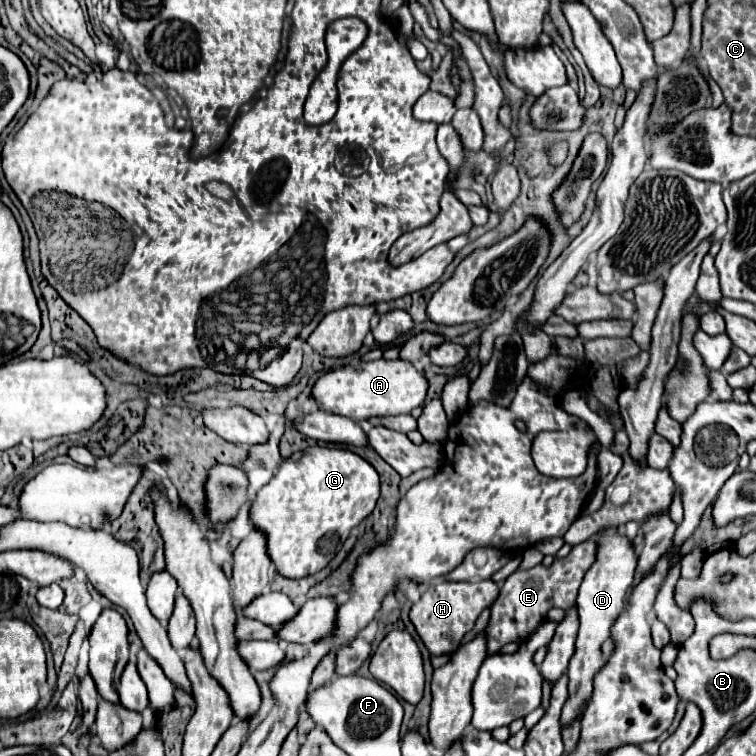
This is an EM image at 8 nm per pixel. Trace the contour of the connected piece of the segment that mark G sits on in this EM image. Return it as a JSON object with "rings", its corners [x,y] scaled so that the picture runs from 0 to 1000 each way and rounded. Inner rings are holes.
{"rings":[[[411,590],[374,608],[369,624],[356,635],[356,640],[351,640],[340,651],[329,683],[332,693],[353,709],[353,733],[364,746],[366,757],[377,765],[390,767],[427,754],[451,728],[462,704],[470,696],[475,696],[483,683],[493,677],[499,659],[501,659],[501,627],[488,611],[483,611],[478,603],[462,595]]]}

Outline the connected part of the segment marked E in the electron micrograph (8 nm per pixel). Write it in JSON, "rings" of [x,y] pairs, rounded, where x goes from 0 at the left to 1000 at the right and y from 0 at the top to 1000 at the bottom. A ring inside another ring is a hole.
{"rings":[[[782,714],[782,717],[769,717],[766,722],[758,722],[747,738],[742,741],[734,738],[734,743],[726,751],[713,746],[700,754],[679,757],[663,775],[660,791],[655,794],[655,802],[649,804],[649,817],[644,825],[647,865],[660,862],[665,852],[673,852],[673,849],[689,852],[694,844],[700,844],[697,839],[705,839],[710,828],[724,820],[726,804],[731,802],[739,802],[745,807],[758,804],[771,762],[784,749],[787,738],[790,738],[790,717]],[[692,831],[694,831],[694,839],[692,839]]]}

